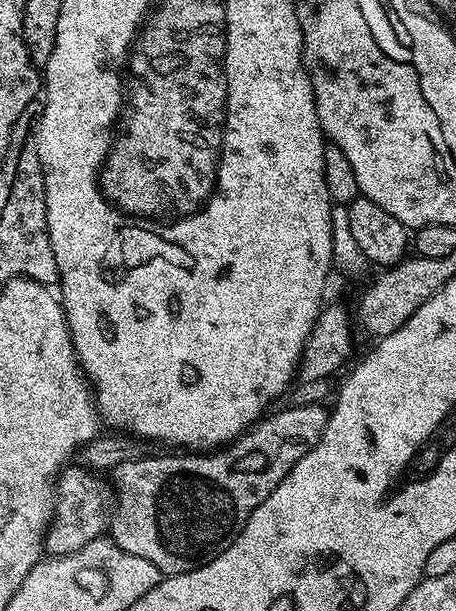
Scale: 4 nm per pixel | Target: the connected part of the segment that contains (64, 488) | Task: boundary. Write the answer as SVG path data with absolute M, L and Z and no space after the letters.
M70 464L61 470L55 482L55 516L49 523L43 546L46 554L54 557L66 557L87 543L98 540L106 532L111 521L111 485L104 476Z

